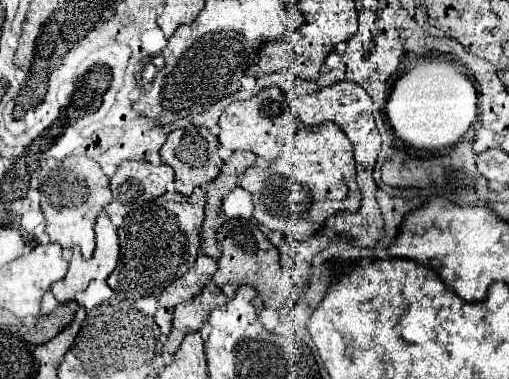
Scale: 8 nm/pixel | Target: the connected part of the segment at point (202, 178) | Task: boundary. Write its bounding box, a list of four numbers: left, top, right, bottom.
[160,128,222,196]

